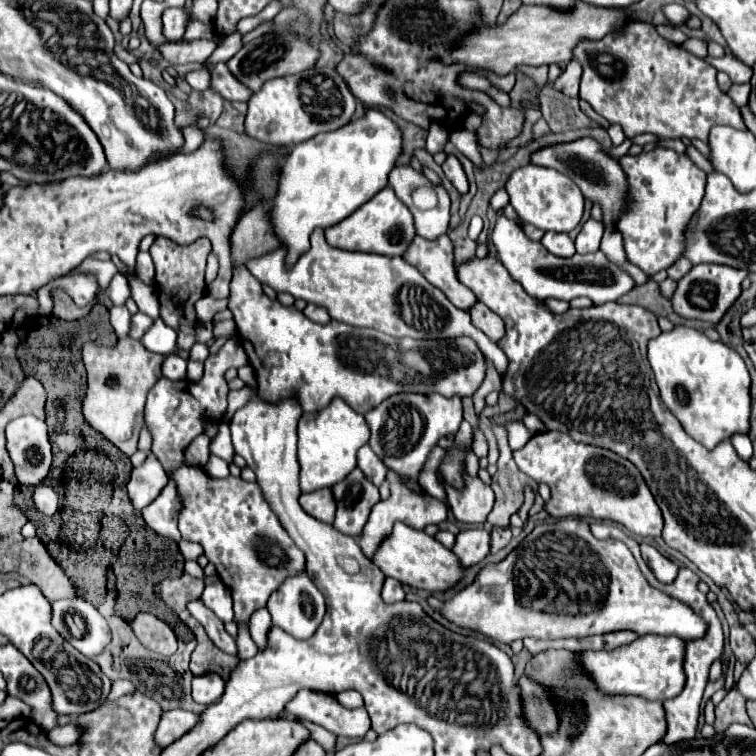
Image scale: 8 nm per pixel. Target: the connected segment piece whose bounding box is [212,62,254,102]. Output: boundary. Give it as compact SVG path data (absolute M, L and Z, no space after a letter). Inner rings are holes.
M218 62L212 70L212 88L230 102L248 102L254 94L248 86L238 82L232 72L228 70L226 62Z

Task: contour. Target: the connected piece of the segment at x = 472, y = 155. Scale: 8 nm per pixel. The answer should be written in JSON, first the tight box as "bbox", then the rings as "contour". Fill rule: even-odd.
{"bbox":[450,129,485,168],"contour":[[[456,129],[450,132],[450,141],[463,155],[473,162],[476,168],[485,167],[485,163],[477,147],[477,137],[474,132]]]}

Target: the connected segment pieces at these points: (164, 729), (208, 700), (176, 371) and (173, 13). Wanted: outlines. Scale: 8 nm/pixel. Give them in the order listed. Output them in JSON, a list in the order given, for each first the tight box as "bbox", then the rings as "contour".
[{"bbox":[156,710,198,748],"contour":[[[168,710],[164,712],[164,718],[160,720],[160,726],[156,730],[156,742],[166,748],[184,734],[188,734],[198,722],[198,714],[188,710]]]},{"bbox":[192,674,224,704],"contour":[[[204,674],[192,680],[192,700],[198,704],[214,704],[224,694],[224,680],[218,674]]]},{"bbox":[162,354,186,380],"contour":[[[170,354],[166,360],[164,360],[164,366],[162,366],[162,374],[170,380],[184,380],[186,378],[186,360],[176,356],[176,354]]]},{"bbox":[162,8,188,40],"contour":[[[168,8],[162,14],[162,30],[166,40],[180,40],[184,36],[184,28],[188,22],[188,14],[184,8]]]}]

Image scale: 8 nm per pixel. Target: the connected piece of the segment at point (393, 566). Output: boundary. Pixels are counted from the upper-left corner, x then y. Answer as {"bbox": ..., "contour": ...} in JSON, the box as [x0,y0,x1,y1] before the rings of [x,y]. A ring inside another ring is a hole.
{"bbox":[374,522,464,592],"contour":[[[400,522],[394,526],[392,538],[380,544],[374,564],[386,576],[392,576],[402,584],[414,586],[418,590],[428,590],[428,592],[446,592],[464,578],[464,568],[460,566],[460,560],[452,550],[444,548],[436,538],[428,536],[426,532],[412,530],[410,526],[404,526]]]}

